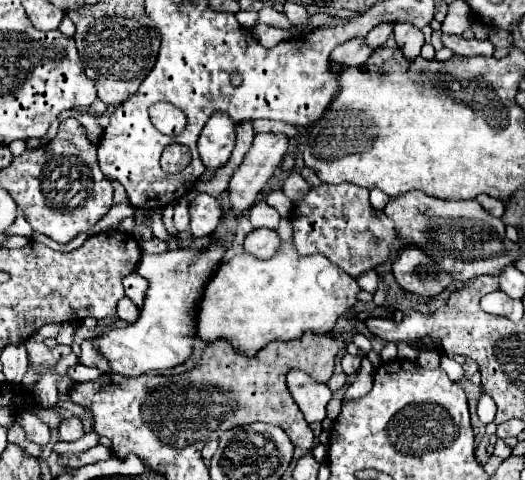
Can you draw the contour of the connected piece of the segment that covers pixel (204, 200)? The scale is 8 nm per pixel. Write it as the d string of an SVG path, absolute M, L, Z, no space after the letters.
M206 192L196 194L196 198L190 202L190 230L192 230L194 238L212 234L218 228L222 214L224 212L214 196L210 196Z

